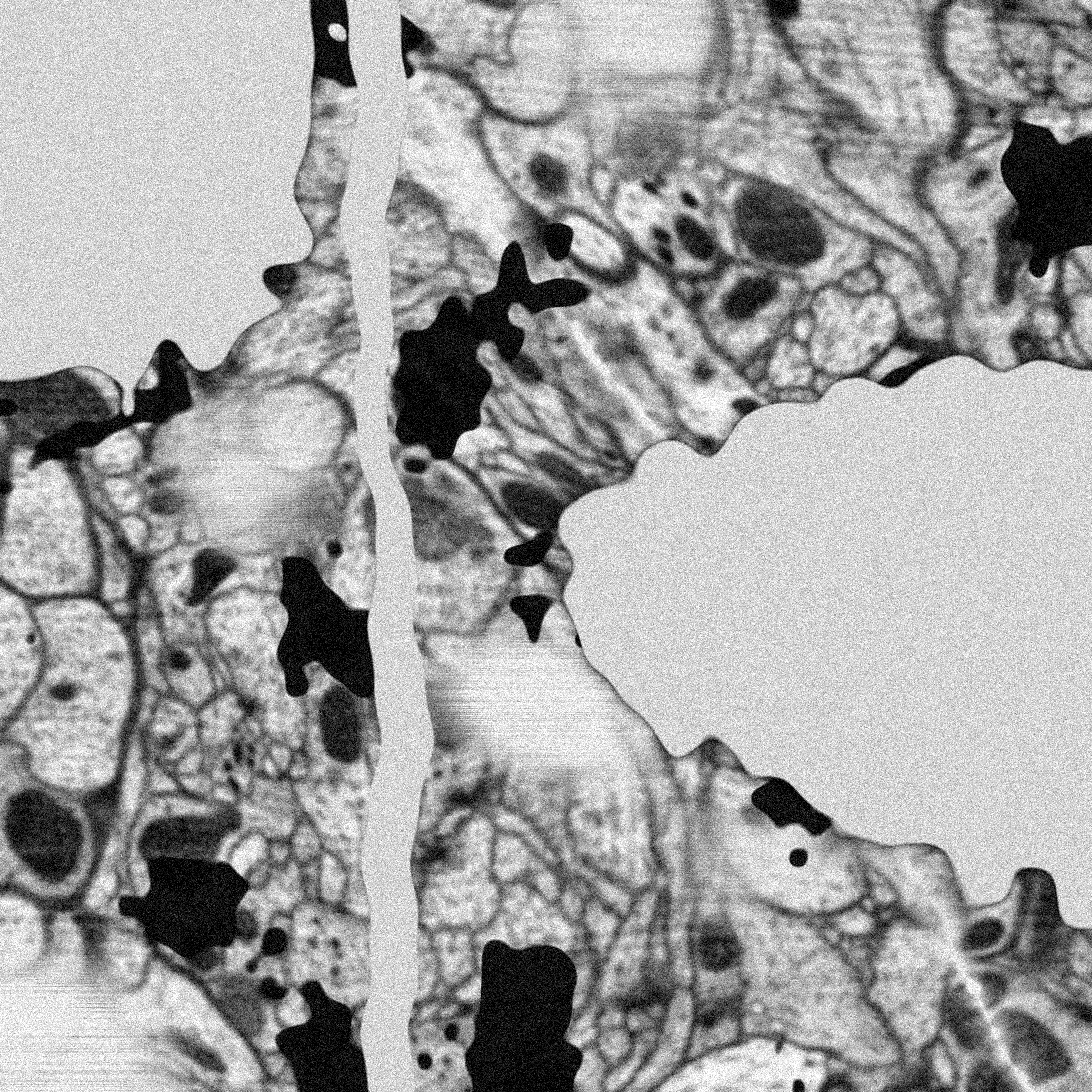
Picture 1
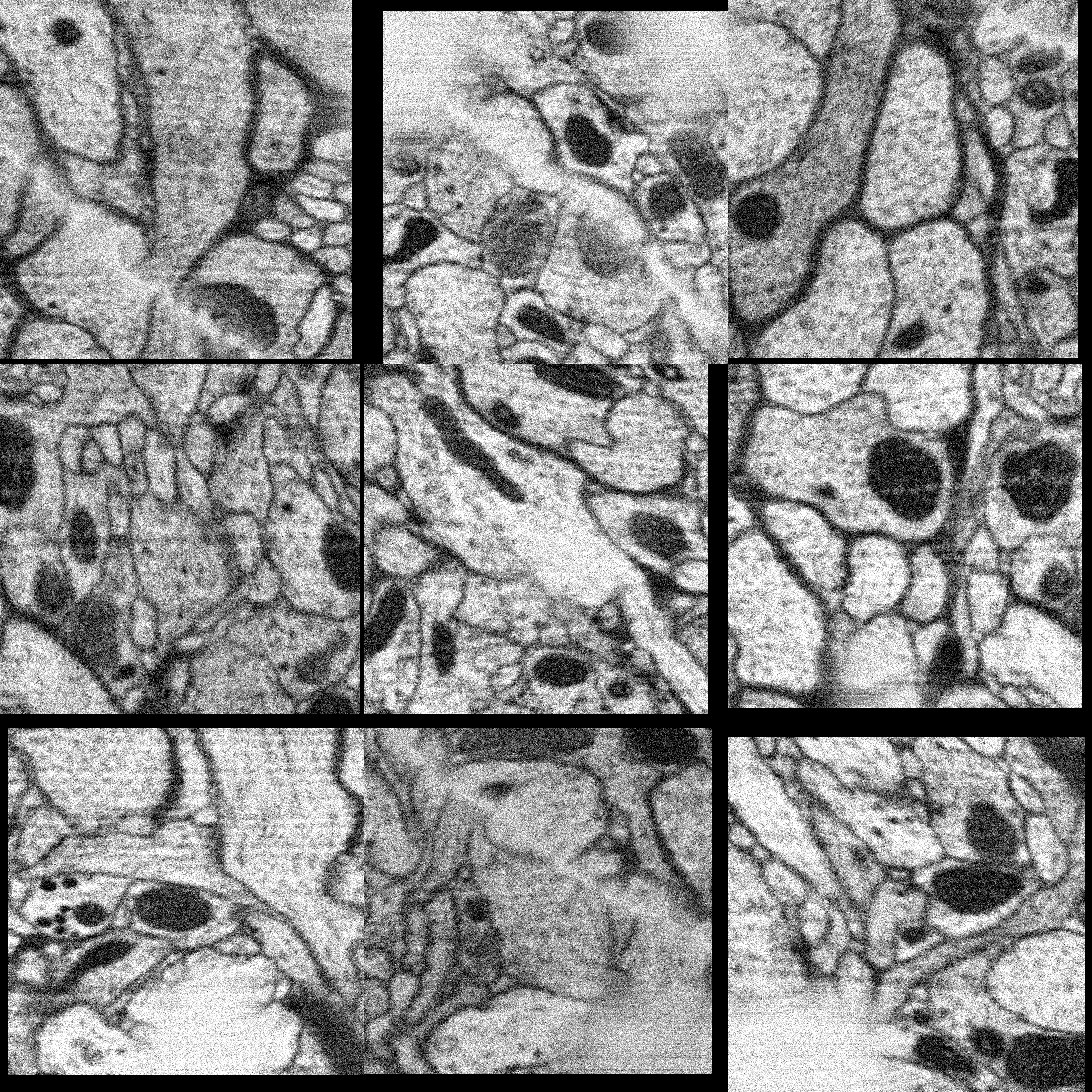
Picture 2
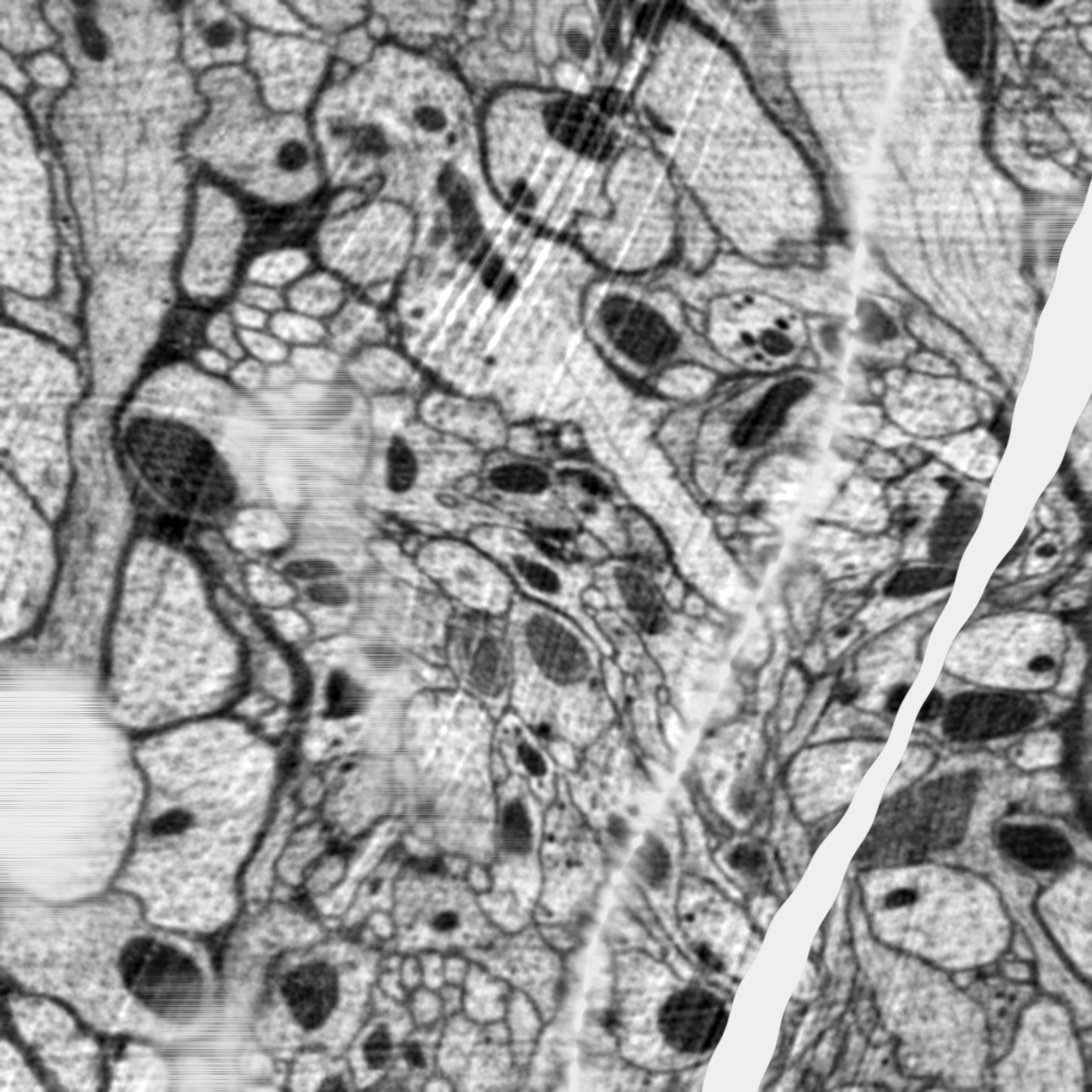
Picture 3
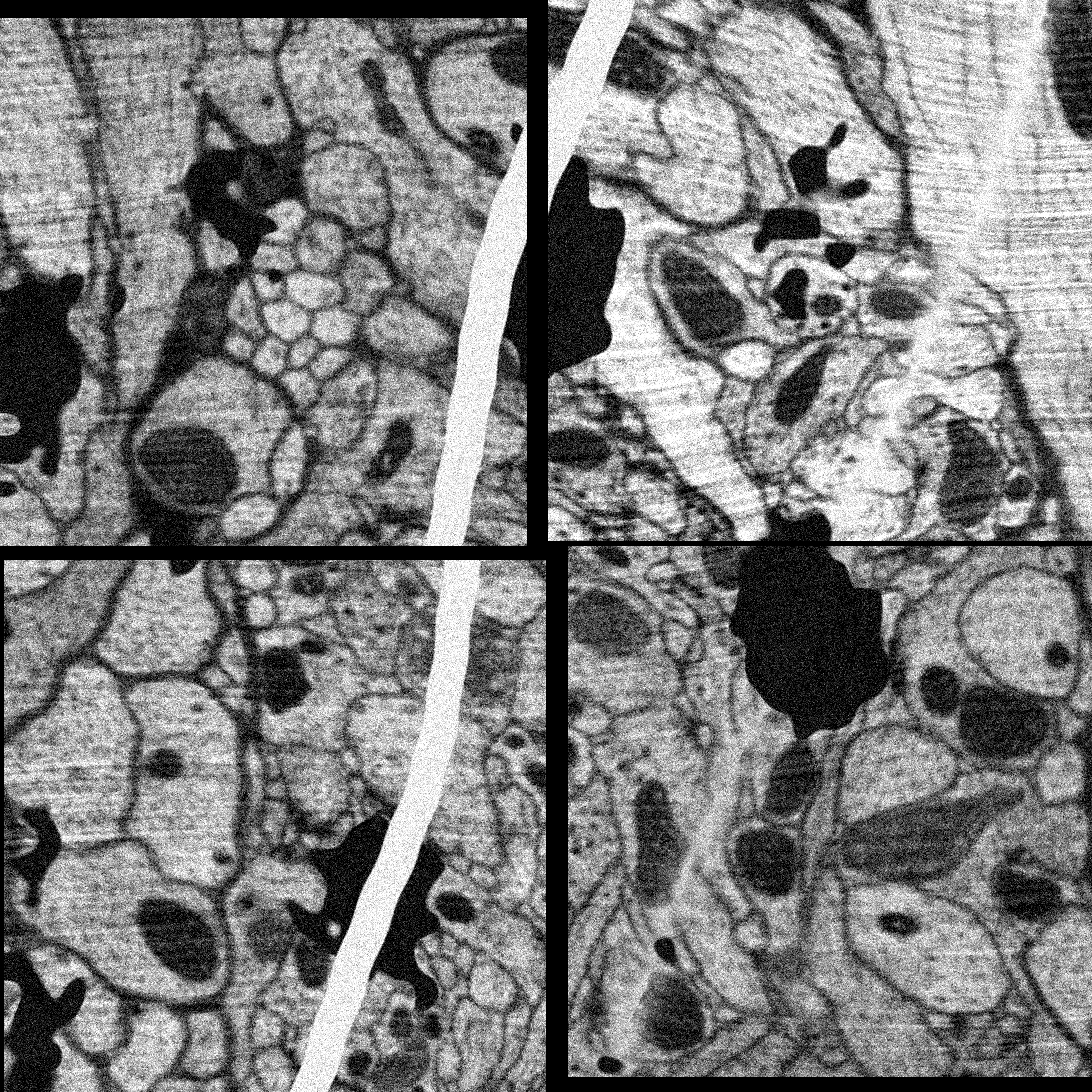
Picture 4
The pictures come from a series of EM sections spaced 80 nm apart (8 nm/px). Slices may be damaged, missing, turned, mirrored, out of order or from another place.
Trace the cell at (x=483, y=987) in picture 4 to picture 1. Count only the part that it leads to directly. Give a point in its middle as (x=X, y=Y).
(x=332, y=878)

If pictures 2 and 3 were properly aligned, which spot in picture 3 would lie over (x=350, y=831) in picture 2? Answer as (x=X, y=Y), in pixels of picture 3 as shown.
(x=1009, y=223)

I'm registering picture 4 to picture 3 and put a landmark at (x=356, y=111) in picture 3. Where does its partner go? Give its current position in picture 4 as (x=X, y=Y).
(x=304, y=59)

